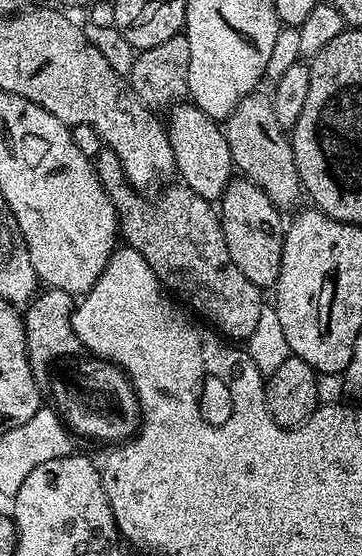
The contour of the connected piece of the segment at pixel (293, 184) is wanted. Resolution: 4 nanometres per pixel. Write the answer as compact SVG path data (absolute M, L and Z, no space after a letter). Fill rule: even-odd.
M257 89L242 97L242 101L238 101L235 109L223 120L222 130L230 145L233 168L243 178L259 185L275 207L295 208L300 195L302 199L302 188L292 152L292 140L286 134L286 129L278 125L271 94L264 92L263 95L262 92Z

